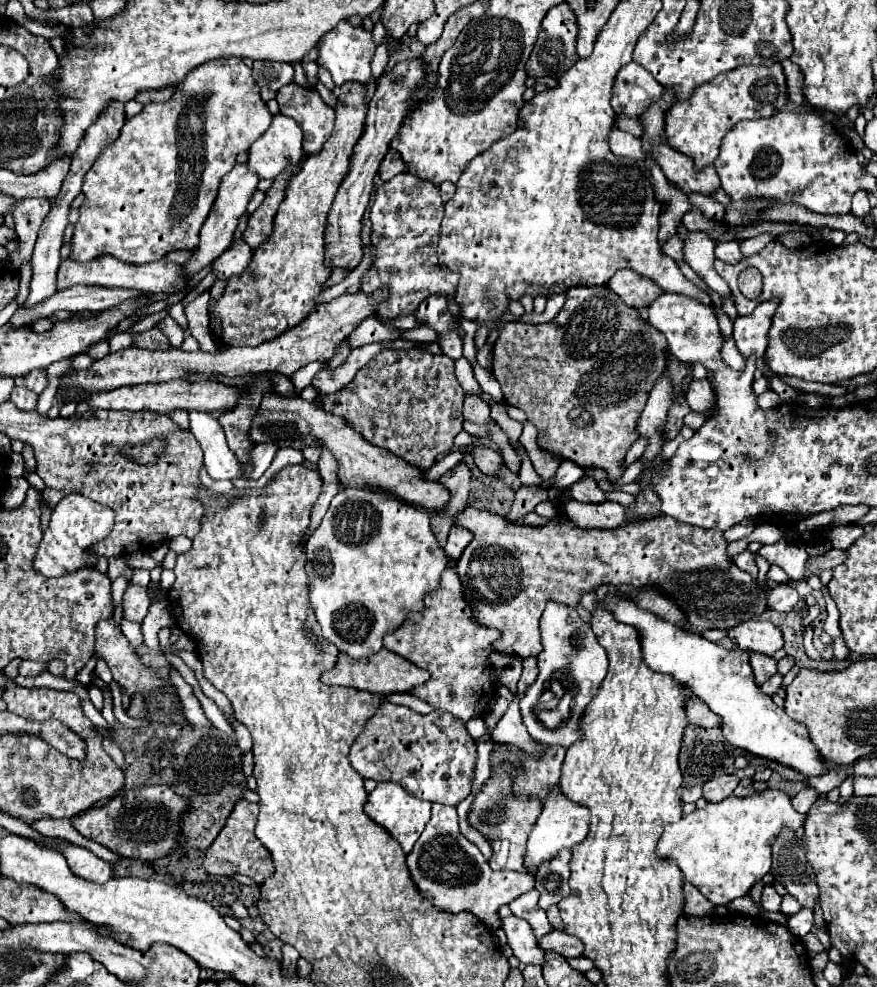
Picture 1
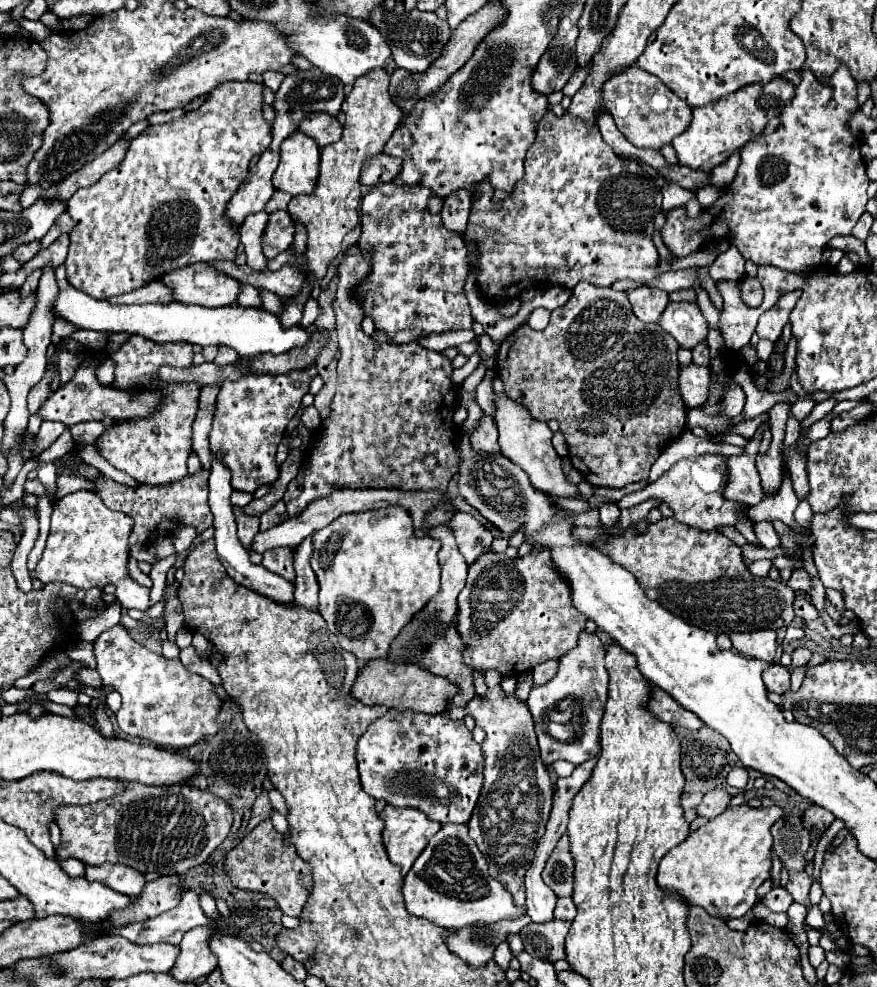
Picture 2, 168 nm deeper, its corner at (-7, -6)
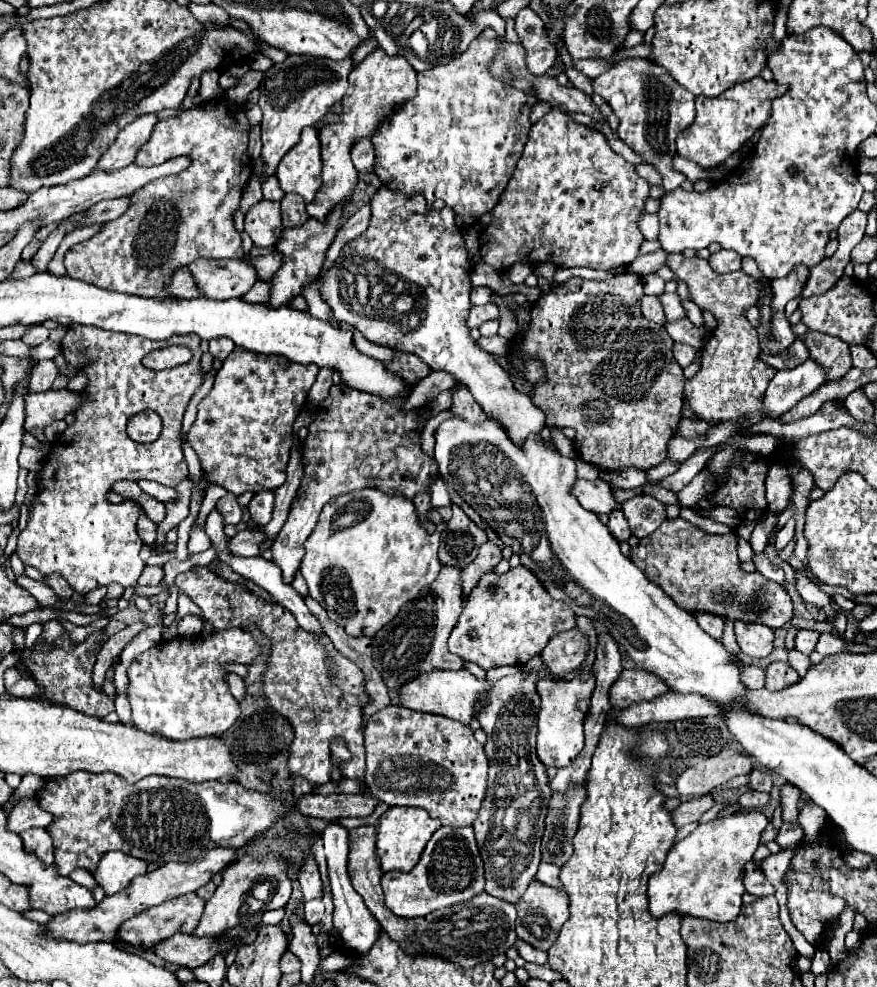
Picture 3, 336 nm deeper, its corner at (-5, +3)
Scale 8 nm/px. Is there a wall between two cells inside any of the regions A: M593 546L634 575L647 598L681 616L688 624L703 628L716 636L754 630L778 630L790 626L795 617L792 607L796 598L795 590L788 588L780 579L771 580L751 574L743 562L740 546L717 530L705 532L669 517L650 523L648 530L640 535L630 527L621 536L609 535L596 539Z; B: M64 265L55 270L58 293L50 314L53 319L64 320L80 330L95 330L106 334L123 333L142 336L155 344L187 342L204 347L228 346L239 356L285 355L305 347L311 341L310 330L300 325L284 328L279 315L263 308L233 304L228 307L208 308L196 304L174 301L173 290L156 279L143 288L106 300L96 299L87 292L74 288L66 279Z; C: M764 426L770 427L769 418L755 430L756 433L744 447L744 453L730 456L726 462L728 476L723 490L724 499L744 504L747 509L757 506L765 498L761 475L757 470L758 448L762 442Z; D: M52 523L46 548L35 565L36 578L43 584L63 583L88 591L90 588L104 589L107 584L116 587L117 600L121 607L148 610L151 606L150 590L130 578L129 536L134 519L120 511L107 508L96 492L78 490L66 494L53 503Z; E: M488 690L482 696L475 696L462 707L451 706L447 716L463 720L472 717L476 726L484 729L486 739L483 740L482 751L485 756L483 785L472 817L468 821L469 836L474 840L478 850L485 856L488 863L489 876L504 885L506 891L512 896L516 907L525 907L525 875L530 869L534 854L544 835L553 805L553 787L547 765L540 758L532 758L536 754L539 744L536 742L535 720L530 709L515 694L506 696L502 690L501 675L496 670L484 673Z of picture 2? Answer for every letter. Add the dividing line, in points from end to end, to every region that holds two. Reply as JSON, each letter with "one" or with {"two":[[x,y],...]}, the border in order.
{"A":"one","B":{"two":[[109,299],[111,303],[127,304],[167,303],[173,301]]},"C":"one","D":"one","E":"one"}

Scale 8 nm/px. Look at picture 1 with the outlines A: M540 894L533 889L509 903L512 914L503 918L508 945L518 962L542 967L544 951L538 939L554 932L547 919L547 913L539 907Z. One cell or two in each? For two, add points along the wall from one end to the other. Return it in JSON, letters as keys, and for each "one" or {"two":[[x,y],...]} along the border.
{"A":{"two":[[512,913],[522,917],[528,923],[537,939]]}}

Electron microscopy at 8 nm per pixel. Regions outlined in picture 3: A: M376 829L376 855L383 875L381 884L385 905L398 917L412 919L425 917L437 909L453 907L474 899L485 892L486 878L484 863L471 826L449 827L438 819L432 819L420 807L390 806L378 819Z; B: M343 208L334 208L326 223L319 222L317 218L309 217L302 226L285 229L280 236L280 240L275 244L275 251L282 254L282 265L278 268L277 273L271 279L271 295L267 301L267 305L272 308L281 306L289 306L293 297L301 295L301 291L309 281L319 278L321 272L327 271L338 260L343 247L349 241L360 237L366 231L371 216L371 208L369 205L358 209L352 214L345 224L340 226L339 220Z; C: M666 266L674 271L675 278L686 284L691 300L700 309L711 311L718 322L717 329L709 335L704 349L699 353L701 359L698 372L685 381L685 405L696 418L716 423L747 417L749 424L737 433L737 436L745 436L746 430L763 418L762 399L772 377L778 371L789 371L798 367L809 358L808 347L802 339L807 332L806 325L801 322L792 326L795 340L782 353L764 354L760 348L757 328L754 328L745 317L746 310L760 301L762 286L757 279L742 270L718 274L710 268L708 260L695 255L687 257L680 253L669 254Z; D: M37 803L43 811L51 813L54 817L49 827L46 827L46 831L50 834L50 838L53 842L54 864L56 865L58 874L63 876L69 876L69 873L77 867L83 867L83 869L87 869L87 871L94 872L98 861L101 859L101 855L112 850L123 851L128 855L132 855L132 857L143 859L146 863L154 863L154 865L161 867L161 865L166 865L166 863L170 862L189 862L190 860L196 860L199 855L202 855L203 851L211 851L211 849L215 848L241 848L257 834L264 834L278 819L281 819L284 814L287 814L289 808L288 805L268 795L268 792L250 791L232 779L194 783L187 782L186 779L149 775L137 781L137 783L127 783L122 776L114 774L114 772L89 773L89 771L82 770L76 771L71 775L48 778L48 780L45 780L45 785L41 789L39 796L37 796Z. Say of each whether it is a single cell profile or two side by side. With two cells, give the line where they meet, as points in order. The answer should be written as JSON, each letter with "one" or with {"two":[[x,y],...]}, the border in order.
{"A":{"two":[[442,825],[429,837],[419,859],[410,870],[394,869],[383,872]]},"B":{"two":[[339,225],[324,255],[320,267],[321,271]]},"C":{"two":[[761,351],[758,354],[759,358],[778,370]]},"D":"one"}

